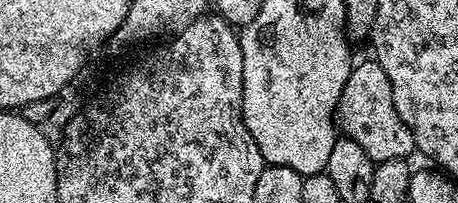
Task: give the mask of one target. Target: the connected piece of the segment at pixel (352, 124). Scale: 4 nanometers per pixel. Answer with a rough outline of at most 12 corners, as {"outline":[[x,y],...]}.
{"outline":[[357,61],[336,105],[339,133],[373,164],[416,150],[390,76]]}

